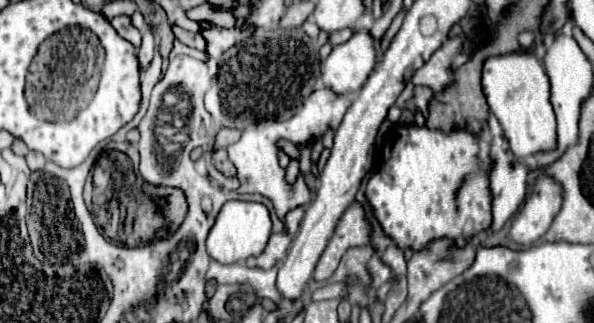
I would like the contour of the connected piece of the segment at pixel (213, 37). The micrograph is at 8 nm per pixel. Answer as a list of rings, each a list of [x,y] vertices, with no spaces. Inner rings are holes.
[[[231,28],[231,30],[205,30],[203,32],[205,40],[207,40],[207,52],[213,60],[217,60],[225,50],[229,50],[231,46],[235,46],[239,40],[245,38],[245,32],[241,28]]]

